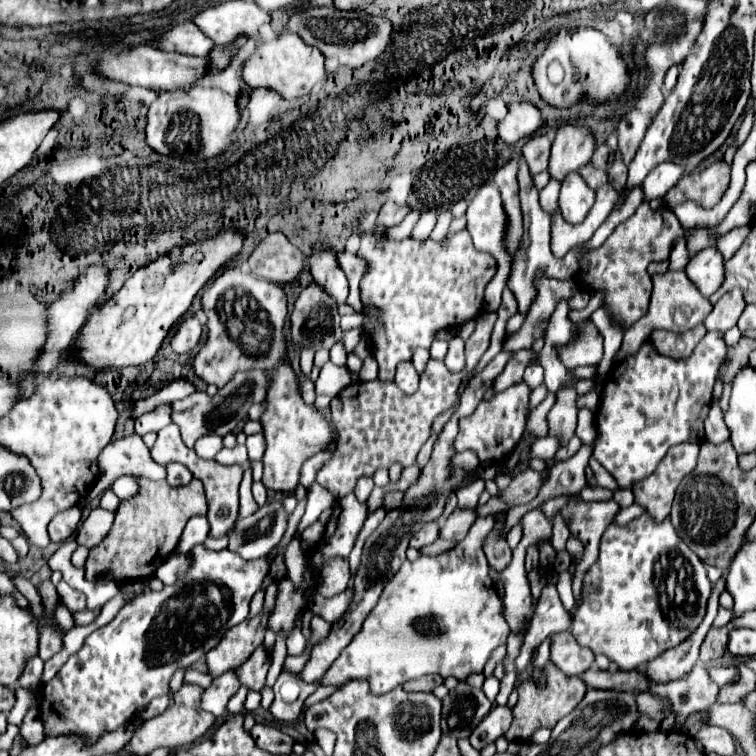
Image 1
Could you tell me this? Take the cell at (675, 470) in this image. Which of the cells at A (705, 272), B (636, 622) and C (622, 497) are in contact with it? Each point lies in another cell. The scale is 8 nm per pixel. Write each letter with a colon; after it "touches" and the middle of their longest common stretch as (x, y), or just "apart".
A: apart
B: touches (655, 519)
C: touches (633, 495)

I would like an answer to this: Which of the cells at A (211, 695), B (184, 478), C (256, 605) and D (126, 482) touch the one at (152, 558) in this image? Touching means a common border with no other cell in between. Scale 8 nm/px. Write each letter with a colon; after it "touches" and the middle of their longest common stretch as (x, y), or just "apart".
A: apart
B: touches (178, 486)
C: apart
D: touches (136, 492)

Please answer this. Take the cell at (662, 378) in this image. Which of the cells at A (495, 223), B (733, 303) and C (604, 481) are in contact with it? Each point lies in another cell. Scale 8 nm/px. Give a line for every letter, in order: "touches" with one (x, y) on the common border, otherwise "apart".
A: apart
B: touches (715, 331)
C: touches (606, 470)

